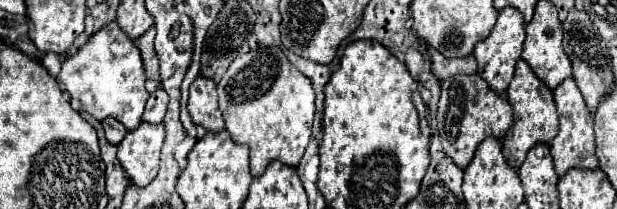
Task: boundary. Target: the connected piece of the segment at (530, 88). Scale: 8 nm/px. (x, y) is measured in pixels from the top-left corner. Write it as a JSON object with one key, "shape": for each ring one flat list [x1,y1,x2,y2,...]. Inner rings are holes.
{"shape":[[518,60,516,74,506,90,506,96,514,110,514,126,502,140,502,152,504,152,506,162,512,168,520,168,522,162,526,160,526,154,530,148,534,148,536,144,550,144,554,140,554,136,558,134,556,104,554,104,552,92,534,76,532,68,524,60]]}

